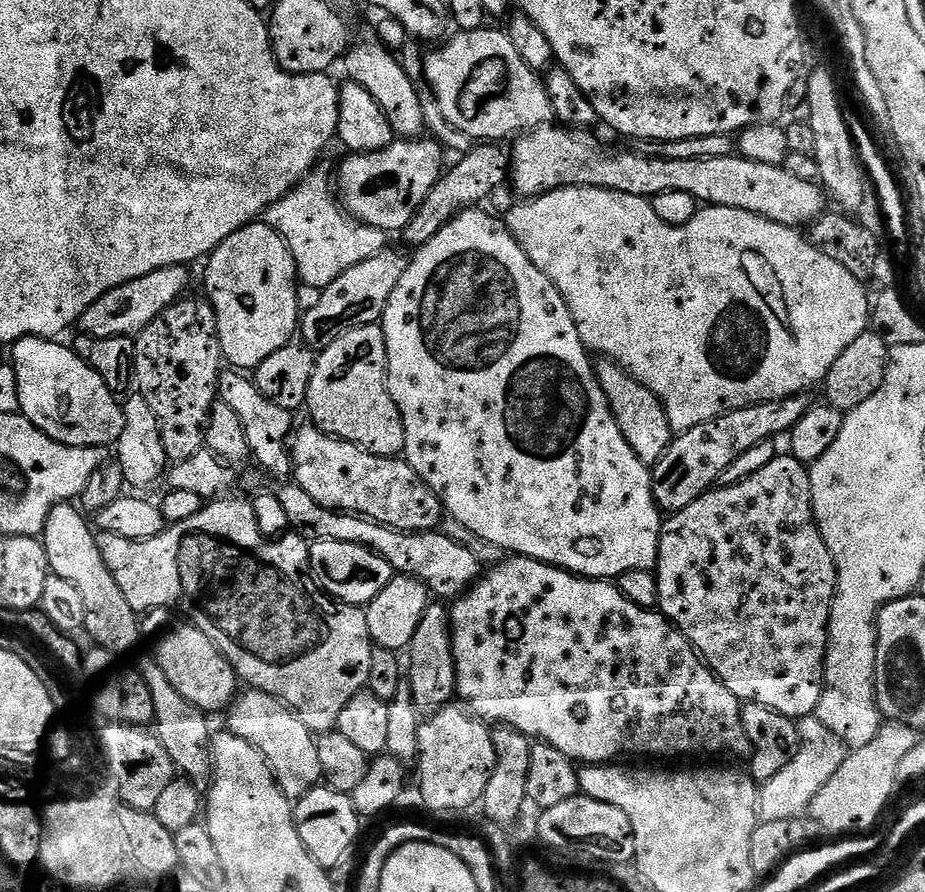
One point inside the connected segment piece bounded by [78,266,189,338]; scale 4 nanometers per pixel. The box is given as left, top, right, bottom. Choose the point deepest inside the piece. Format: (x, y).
(125, 311)

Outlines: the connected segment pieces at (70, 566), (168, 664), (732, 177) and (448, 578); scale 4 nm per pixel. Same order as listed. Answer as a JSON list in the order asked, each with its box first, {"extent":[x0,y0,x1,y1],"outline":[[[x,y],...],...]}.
[{"extent":[42,503,142,654],"outline":[[[59,503],[49,510],[42,543],[51,575],[66,578],[70,586],[78,589],[82,606],[86,606],[83,631],[92,635],[91,643],[105,648],[110,653],[121,654],[120,652],[130,651],[132,646],[141,640],[142,624],[138,619],[138,613],[130,606],[130,602],[126,602],[122,590],[118,590],[114,574],[106,570],[106,562],[102,562],[96,538],[97,533],[89,517],[75,503]]]},{"extent":[154,622,238,714],"outline":[[[191,622],[183,623],[176,624],[169,632],[161,634],[154,658],[158,666],[162,666],[162,674],[166,674],[170,686],[174,686],[174,690],[178,690],[178,694],[182,694],[186,702],[205,714],[223,713],[238,696],[236,672],[218,650],[218,646],[214,646],[214,642],[210,642],[210,638],[202,634],[202,630],[198,630]]]},{"extent":[510,126,826,229],"outline":[[[545,126],[523,133],[510,148],[510,184],[516,187],[520,195],[517,197],[535,198],[559,188],[612,188],[615,192],[645,198],[666,190],[686,190],[701,205],[730,206],[799,229],[811,225],[826,211],[823,187],[815,180],[798,178],[779,164],[754,162],[739,154],[726,158],[667,160],[644,156],[635,150],[611,152],[592,134],[568,126]]]},{"extent":[275,482,482,602],"outline":[[[284,482],[281,488],[275,489],[278,502],[282,502],[282,507],[286,509],[286,518],[289,525],[299,535],[314,540],[333,540],[334,542],[354,542],[358,546],[366,546],[372,552],[384,556],[386,562],[390,562],[393,573],[401,576],[412,576],[416,580],[421,580],[427,586],[429,593],[433,597],[444,602],[452,602],[464,595],[482,575],[482,565],[466,546],[454,542],[443,530],[433,530],[431,532],[403,532],[397,528],[391,528],[388,524],[380,524],[377,520],[372,520],[369,516],[358,516],[355,512],[335,512],[333,508],[323,508],[306,490],[302,490],[295,482]]]}]

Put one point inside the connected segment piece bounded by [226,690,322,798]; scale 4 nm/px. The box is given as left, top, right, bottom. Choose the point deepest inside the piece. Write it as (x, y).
(276, 731)

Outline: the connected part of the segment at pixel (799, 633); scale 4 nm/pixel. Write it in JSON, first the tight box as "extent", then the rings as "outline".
{"extent":[654,454,836,718],"outline":[[[778,454],[770,466],[762,466],[758,474],[750,474],[737,484],[716,486],[704,493],[690,506],[681,512],[673,512],[663,521],[660,529],[660,545],[654,569],[656,576],[656,596],[660,599],[659,611],[672,623],[692,647],[700,654],[701,660],[709,670],[717,676],[741,702],[761,704],[770,710],[778,710],[778,714],[793,718],[811,716],[816,711],[824,689],[824,659],[828,649],[828,623],[832,600],[836,597],[836,567],[830,550],[826,550],[826,542],[822,542],[822,534],[814,518],[812,491],[810,490],[809,465],[795,460],[790,454]]]}

